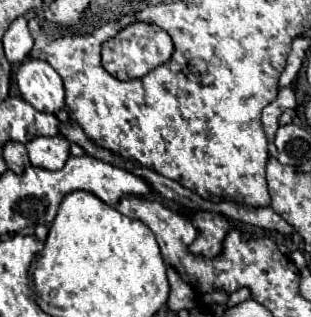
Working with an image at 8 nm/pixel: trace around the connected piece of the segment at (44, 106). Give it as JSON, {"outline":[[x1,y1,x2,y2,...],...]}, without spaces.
{"outline":[[26,59,16,71,22,99,42,113,58,113,64,107,62,77,42,59]]}

